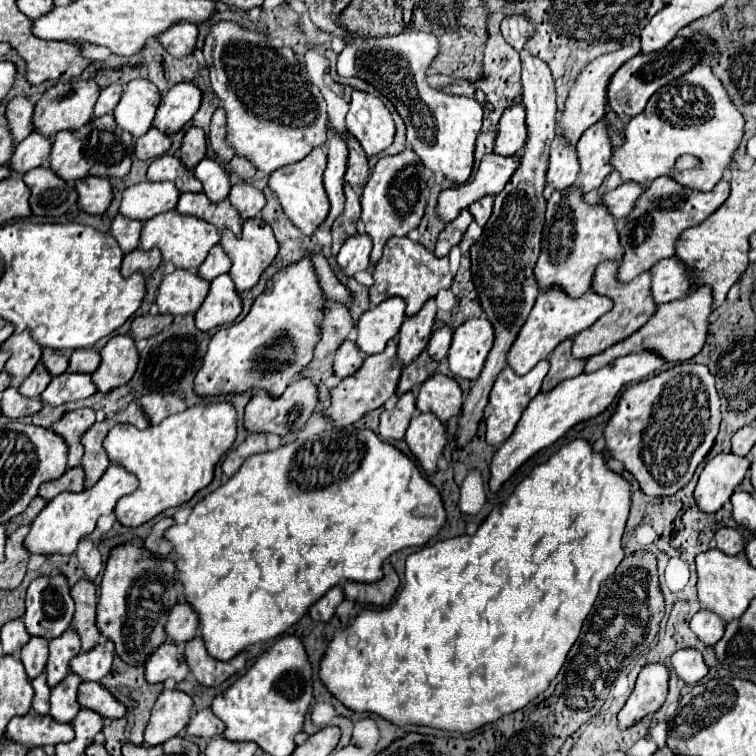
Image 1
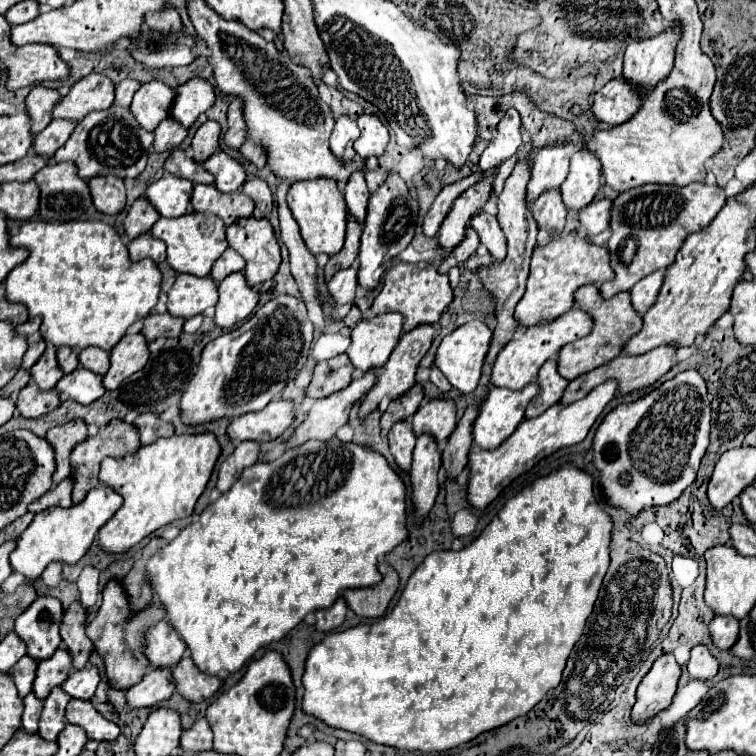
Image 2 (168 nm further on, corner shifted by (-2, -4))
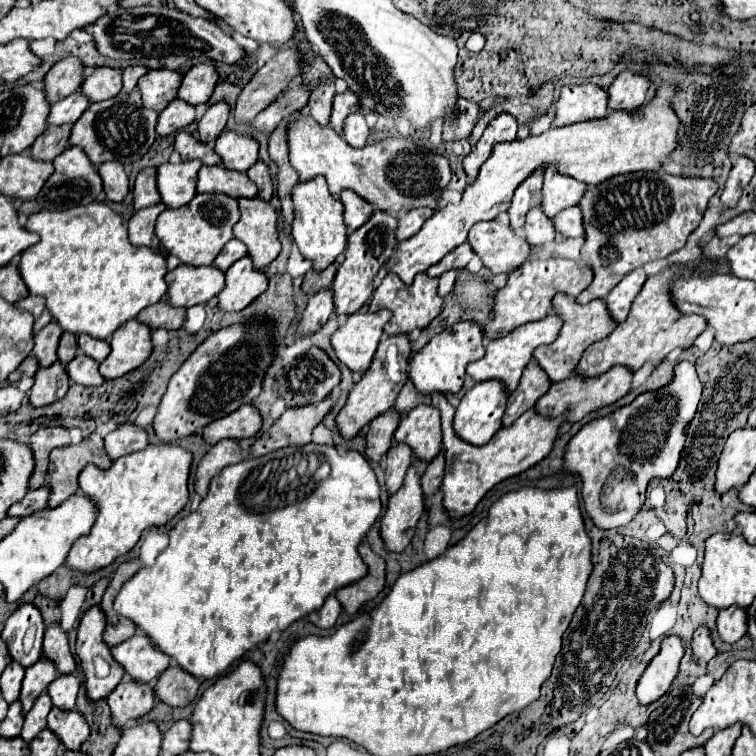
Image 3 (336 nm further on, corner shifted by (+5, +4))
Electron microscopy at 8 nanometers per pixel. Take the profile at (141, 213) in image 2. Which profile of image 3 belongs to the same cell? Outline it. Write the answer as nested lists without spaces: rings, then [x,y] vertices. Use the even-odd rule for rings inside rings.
[[[146,168],[136,176],[134,182],[134,210],[142,210],[160,202],[160,194],[156,190],[156,168]]]

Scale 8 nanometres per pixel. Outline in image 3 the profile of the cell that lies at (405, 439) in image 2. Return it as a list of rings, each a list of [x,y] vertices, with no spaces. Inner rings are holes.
[[[392,442],[390,450],[386,452],[386,488],[394,494],[404,480],[404,474],[412,462],[412,448],[408,444]]]

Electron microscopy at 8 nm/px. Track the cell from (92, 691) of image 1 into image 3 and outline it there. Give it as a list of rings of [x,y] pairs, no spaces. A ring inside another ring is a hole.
[[[54,706],[48,714],[48,728],[60,736],[68,750],[78,750],[90,736],[88,722],[78,710],[60,710]]]

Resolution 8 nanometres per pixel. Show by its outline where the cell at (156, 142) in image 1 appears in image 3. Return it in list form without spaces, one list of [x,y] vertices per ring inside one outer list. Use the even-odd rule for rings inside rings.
[[[172,100],[158,116],[158,124],[156,124],[156,132],[160,136],[168,136],[172,132],[178,132],[182,128],[186,128],[188,124],[192,124],[196,120],[194,114],[194,106],[182,102],[182,100]]]

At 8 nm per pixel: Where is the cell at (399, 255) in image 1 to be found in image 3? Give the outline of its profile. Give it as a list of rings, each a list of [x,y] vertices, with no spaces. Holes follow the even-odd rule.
[[[388,272],[384,276],[382,284],[374,290],[368,308],[370,308],[370,312],[382,310],[382,308],[388,308],[392,312],[392,318],[390,318],[390,322],[384,328],[384,332],[388,336],[410,334],[414,328],[426,328],[438,316],[438,312],[442,310],[442,298],[438,296],[438,278],[426,276],[426,272],[424,274],[416,274],[414,282],[408,286],[408,284],[404,284],[400,280],[400,276],[396,276],[394,272]]]

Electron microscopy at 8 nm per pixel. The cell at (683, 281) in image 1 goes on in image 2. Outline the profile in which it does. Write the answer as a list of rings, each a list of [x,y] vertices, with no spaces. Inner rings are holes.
[[[657,270],[657,272],[645,276],[643,280],[639,280],[639,282],[629,290],[629,294],[631,294],[631,304],[633,304],[635,312],[639,312],[639,316],[643,316],[643,314],[651,308],[651,304],[655,302],[657,292],[659,292],[659,288],[661,288],[661,284],[663,284],[663,274],[665,274],[663,270]]]

